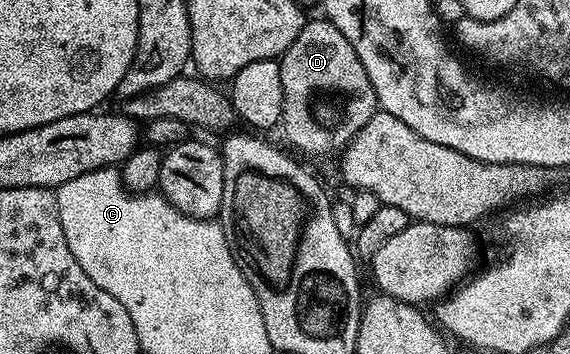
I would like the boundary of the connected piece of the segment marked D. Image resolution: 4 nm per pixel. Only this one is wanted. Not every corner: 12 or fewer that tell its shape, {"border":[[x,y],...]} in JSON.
{"border":[[306,20],[280,56],[281,131],[335,156],[378,110],[349,39]]}

